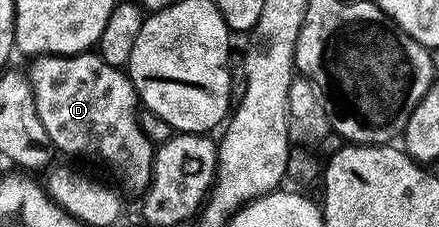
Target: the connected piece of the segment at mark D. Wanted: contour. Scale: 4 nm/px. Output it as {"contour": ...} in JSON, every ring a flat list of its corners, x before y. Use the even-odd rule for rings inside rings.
{"contour":[[91,53,81,54,76,56,40,56,35,59,36,62,30,69,30,81,32,83,32,91,36,94,36,111,38,116,42,120,42,124,46,128,48,133,48,141,53,147,56,146,64,154,77,154,80,158,101,158,114,173,120,174,120,182,129,190,132,194,138,194,138,196,145,195,150,185,150,177,152,176,152,165,155,162,156,153,154,151,154,145,150,139,144,135,144,130,140,127,140,122,136,119,136,102,138,106,138,95,136,87,129,75,124,70,116,70,113,66,107,66,101,58,93,56],[79,74,92,74,92,78,88,78,85,82,80,82]]}

